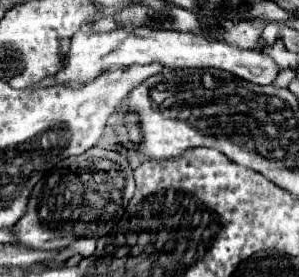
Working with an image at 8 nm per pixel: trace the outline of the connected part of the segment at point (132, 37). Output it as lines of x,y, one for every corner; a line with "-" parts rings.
277,21
265,25
259,47
255,49
239,49
237,45
229,45
217,39
203,39
193,37
193,33
173,33
173,31
153,31
153,29
115,29
107,33
91,33
89,29
79,29
71,39
71,49
65,55
65,65
57,73
59,81
91,81
103,69
117,67
117,65
147,65
147,63
161,63
169,69
221,69
233,73
249,83
255,85
273,85
279,75
279,65
263,53
261,45
273,45
277,41

